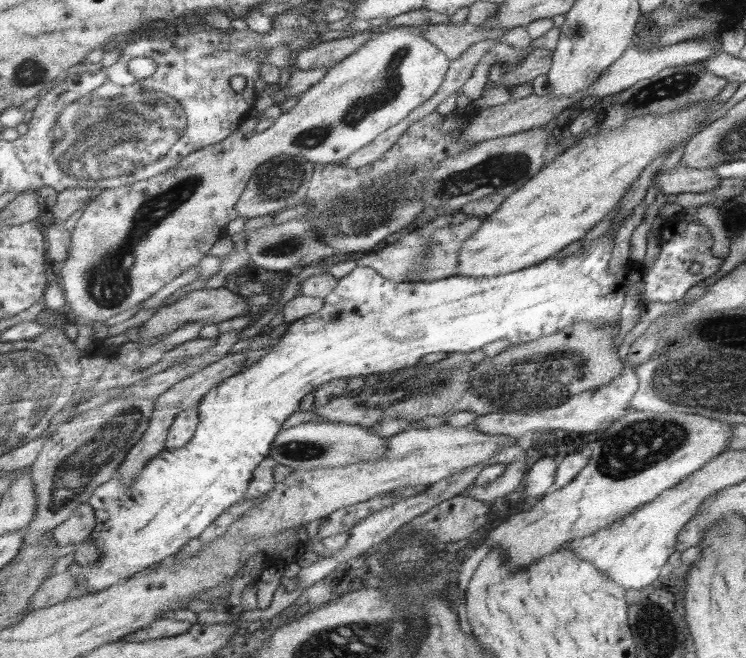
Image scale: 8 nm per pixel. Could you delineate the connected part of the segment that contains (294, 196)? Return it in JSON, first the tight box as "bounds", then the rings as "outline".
{"bounds":[237,154,316,218],"outline":[[[283,154],[266,161],[250,178],[248,186],[239,199],[237,211],[239,216],[257,218],[267,214],[277,214],[289,207],[295,207],[305,202],[310,189],[314,167],[316,165],[303,156]]]}

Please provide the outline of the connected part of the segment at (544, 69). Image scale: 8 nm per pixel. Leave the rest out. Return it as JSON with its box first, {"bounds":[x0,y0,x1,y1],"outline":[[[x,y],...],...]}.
{"bounds":[486,48,553,90],"outline":[[[535,48],[528,53],[523,63],[513,66],[513,69],[507,70],[507,72],[505,72],[503,64],[497,63],[490,67],[490,75],[486,80],[487,90],[489,90],[489,84],[513,88],[519,84],[531,83],[537,76],[549,74],[552,64],[553,51],[545,48]]]}

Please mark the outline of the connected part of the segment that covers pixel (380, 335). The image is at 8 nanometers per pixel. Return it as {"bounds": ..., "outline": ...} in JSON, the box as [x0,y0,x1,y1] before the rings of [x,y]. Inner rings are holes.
{"bounds":[74,207,724,593],"outline":[[[691,207],[662,218],[662,228],[658,232],[661,250],[653,263],[646,266],[643,261],[628,260],[623,270],[616,274],[609,274],[609,264],[615,254],[615,236],[608,236],[607,233],[575,254],[553,255],[538,265],[491,278],[455,276],[416,283],[393,282],[383,277],[375,267],[357,264],[348,275],[339,279],[335,290],[327,295],[323,310],[291,322],[279,344],[269,354],[251,364],[247,370],[223,380],[218,388],[203,396],[198,405],[201,422],[187,446],[166,448],[157,457],[151,458],[131,486],[125,486],[121,476],[116,474],[109,482],[95,489],[90,501],[97,513],[97,526],[91,538],[99,547],[101,558],[95,566],[83,567],[81,574],[74,576],[77,588],[85,589],[87,593],[111,589],[120,581],[151,569],[155,562],[162,563],[166,558],[174,557],[190,540],[205,533],[223,511],[245,497],[255,470],[270,456],[271,446],[281,432],[283,422],[298,411],[303,396],[323,384],[343,377],[380,376],[383,372],[413,367],[421,363],[425,354],[433,352],[473,352],[497,340],[507,340],[510,346],[519,346],[557,334],[575,322],[595,322],[603,328],[619,328],[621,310],[629,288],[635,288],[639,295],[643,294],[646,302],[669,304],[683,298],[688,288],[715,274],[724,260],[711,255],[711,234],[707,227],[697,223],[697,217],[693,217],[695,212],[697,207]],[[692,262],[700,264],[699,271],[694,274],[688,272]]]}

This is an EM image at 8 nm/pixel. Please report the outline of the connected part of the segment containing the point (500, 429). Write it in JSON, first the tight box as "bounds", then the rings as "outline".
{"bounds":[474,366,639,440],"outline":[[[625,366],[621,375],[610,380],[600,390],[594,392],[583,392],[571,397],[568,401],[561,403],[561,406],[545,409],[538,413],[523,414],[515,412],[496,412],[481,415],[474,422],[481,431],[493,435],[511,435],[528,440],[538,436],[551,435],[552,430],[568,430],[576,433],[600,433],[608,428],[610,423],[621,420],[631,411],[631,398],[639,391],[639,375],[635,366]]]}

